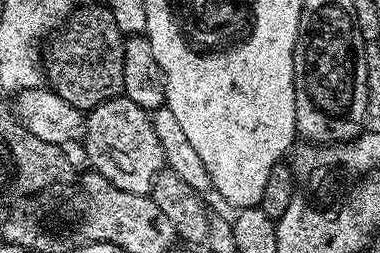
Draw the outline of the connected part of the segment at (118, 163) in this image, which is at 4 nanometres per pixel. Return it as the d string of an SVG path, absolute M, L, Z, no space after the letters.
M125 97L107 99L86 112L81 146L87 150L87 159L91 162L88 164L113 181L117 189L125 189L125 193L150 195L155 179L165 167L161 141L157 141L151 115Z

